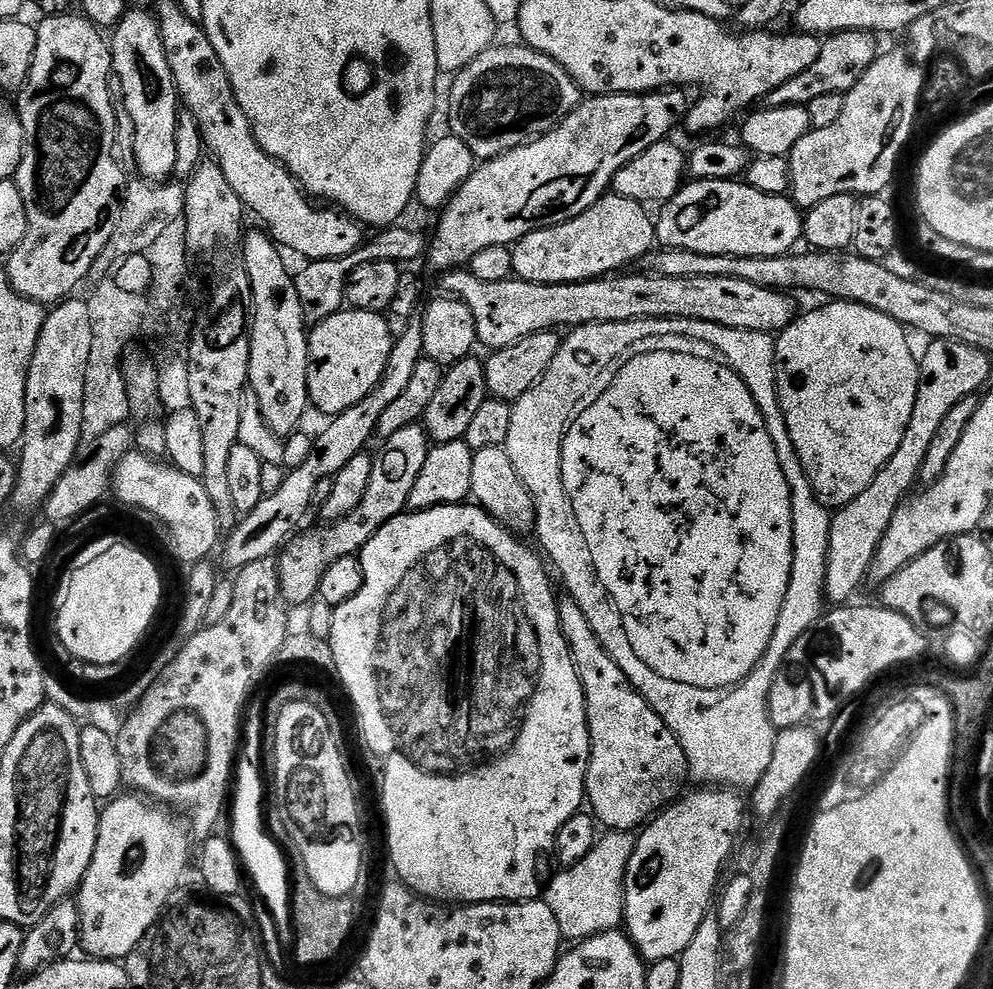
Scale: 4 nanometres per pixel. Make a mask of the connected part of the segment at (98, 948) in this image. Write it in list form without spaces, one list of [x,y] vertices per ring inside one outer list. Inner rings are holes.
[[[117,795],[103,805],[98,826],[98,842],[94,846],[94,858],[78,889],[80,948],[85,957],[94,960],[120,962],[132,953],[134,946],[142,942],[145,934],[164,915],[173,899],[171,896],[175,894],[176,887],[184,876],[184,867],[188,864],[189,829],[183,823],[180,825],[171,811],[139,795],[124,795]]]

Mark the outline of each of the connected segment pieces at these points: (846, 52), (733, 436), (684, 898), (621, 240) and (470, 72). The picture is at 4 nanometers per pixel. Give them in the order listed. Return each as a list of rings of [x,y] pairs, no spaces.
[[[838,32],[827,37],[821,43],[820,53],[814,66],[810,66],[810,70],[802,70],[798,78],[790,78],[790,82],[782,82],[778,90],[764,97],[763,107],[802,106],[807,108],[810,102],[814,102],[814,98],[822,98],[825,94],[849,92],[875,62],[878,55],[876,40],[877,37],[870,32]]]
[[[646,352],[633,356],[620,369],[609,388],[572,421],[562,446],[562,482],[574,506],[586,546],[590,546],[594,570],[620,613],[620,621],[624,624],[626,638],[630,638],[630,646],[634,646],[634,654],[638,654],[654,674],[662,674],[662,678],[670,678],[670,682],[682,682],[711,692],[727,690],[740,684],[754,666],[758,666],[770,646],[770,638],[774,638],[774,626],[778,626],[782,602],[786,602],[786,586],[790,586],[792,569],[790,486],[786,474],[782,474],[778,450],[774,450],[758,402],[754,402],[754,394],[750,394],[746,382],[738,378],[734,369],[719,359],[707,360],[692,352]]]
[[[708,786],[708,787],[705,787],[703,790],[696,790],[696,791],[700,791],[700,792],[690,793],[691,791],[689,791],[687,794],[681,795],[679,799],[677,799],[675,802],[669,804],[668,807],[665,808],[663,812],[653,816],[652,819],[648,821],[647,824],[643,825],[642,831],[639,833],[639,835],[636,836],[636,849],[634,850],[634,854],[630,858],[630,862],[628,863],[628,869],[626,870],[626,878],[624,879],[624,923],[623,923],[623,927],[626,929],[626,935],[628,939],[632,941],[632,945],[638,951],[640,951],[641,956],[643,956],[645,961],[648,961],[648,962],[655,962],[657,960],[677,959],[679,958],[679,956],[681,956],[682,953],[684,953],[684,951],[686,950],[686,946],[690,946],[690,938],[694,938],[694,934],[695,932],[697,932],[698,926],[702,926],[702,922],[706,918],[706,914],[713,907],[714,897],[717,895],[718,885],[721,883],[720,871],[722,871],[723,868],[727,866],[728,859],[731,858],[732,851],[734,851],[736,848],[736,835],[738,835],[739,832],[742,831],[744,828],[744,808],[746,812],[746,800],[745,800],[745,797],[744,797],[744,800],[742,797],[740,797],[743,795],[737,794],[735,791],[732,791],[732,790],[725,790],[723,787],[720,787],[720,786]]]
[[[605,194],[590,210],[578,214],[578,218],[562,222],[553,228],[543,228],[526,234],[512,248],[512,271],[521,280],[539,284],[577,284],[583,280],[599,280],[619,273],[627,264],[640,260],[648,251],[653,251],[652,244],[657,243],[656,225],[653,217],[648,217],[649,209],[625,196]]]
[[[493,46],[455,73],[448,92],[451,135],[462,138],[477,161],[493,160],[554,130],[582,102],[582,93],[546,54],[527,46]]]

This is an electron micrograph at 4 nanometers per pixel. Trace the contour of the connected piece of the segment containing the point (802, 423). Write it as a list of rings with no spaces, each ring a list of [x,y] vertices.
[[[833,299],[831,302],[824,302],[821,308],[816,308],[813,312],[797,315],[792,321],[792,325],[775,337],[776,342],[776,389],[778,390],[778,402],[782,406],[782,414],[786,418],[786,430],[790,430],[790,439],[794,442],[794,450],[798,450],[798,458],[802,462],[802,470],[806,470],[806,478],[810,478],[810,486],[814,486],[814,494],[818,502],[822,502],[829,510],[844,508],[894,458],[894,450],[902,446],[902,434],[906,434],[906,426],[910,426],[910,414],[914,414],[914,398],[918,394],[918,378],[920,377],[920,366],[917,353],[912,353],[912,348],[908,345],[909,333],[903,324],[894,318],[874,310],[870,306],[855,304],[849,300]]]

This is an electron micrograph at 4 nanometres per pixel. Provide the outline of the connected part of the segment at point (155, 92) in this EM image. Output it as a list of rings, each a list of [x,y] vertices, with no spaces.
[[[140,8],[133,12],[131,9],[125,11],[112,34],[112,71],[117,77],[120,75],[120,92],[124,95],[122,106],[130,114],[130,122],[134,122],[135,171],[145,180],[167,181],[176,171],[174,142],[182,104],[176,94],[170,62],[166,58],[159,19]]]

